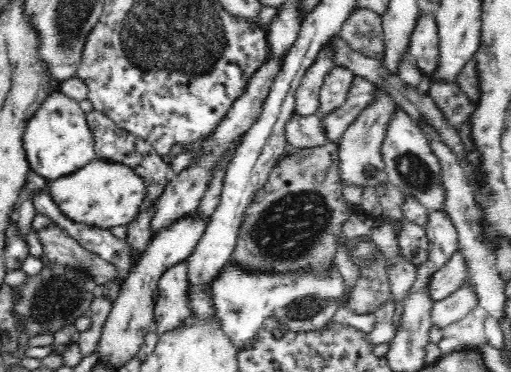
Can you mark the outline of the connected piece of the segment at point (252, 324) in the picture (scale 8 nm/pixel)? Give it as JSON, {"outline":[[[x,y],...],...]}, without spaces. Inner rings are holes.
{"outline":[[[228,260],[220,278],[214,282],[212,293],[219,313],[219,325],[224,329],[237,354],[254,348],[258,332],[270,323],[272,316],[277,317],[290,331],[310,332],[325,328],[328,318],[337,312],[340,306],[348,305],[349,297],[344,292],[345,280],[342,276],[337,274],[328,278],[318,278],[318,276],[284,278],[284,276],[286,274],[275,274],[275,272],[249,274]]]}

